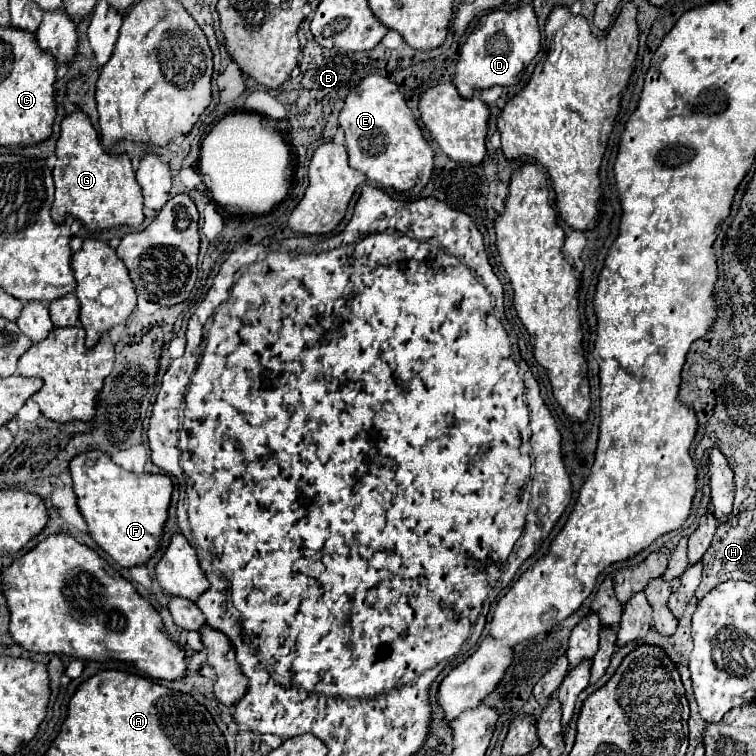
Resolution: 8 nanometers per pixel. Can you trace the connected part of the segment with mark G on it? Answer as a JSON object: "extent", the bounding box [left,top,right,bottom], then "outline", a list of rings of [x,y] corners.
{"extent":[51,110,143,230],"outline":[[[81,110],[69,112],[61,122],[55,156],[55,202],[51,208],[55,224],[63,224],[67,216],[79,220],[87,230],[111,230],[115,226],[139,228],[143,224],[143,196],[131,160],[125,154],[107,154],[99,142],[97,130]]]}

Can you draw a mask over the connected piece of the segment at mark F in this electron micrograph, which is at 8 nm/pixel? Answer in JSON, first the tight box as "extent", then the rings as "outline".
{"extent":[69,450,173,568],"outline":[[[101,450],[75,456],[69,470],[73,476],[77,506],[87,522],[89,536],[123,568],[147,564],[163,538],[163,526],[173,492],[171,478],[163,474],[127,472]]]}

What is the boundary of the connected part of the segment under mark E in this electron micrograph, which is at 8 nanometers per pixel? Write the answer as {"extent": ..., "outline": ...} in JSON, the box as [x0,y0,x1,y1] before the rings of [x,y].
{"extent":[339,74,433,192],"outline":[[[371,74],[361,80],[359,88],[351,90],[339,114],[339,124],[345,130],[349,166],[361,170],[367,180],[395,188],[399,192],[421,192],[433,174],[433,148],[419,130],[413,112],[405,104],[397,84],[381,74]]]}

